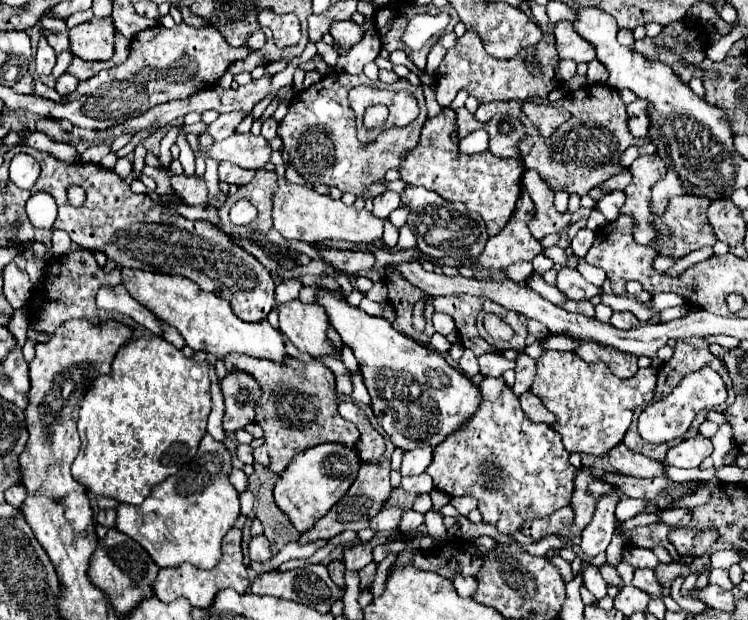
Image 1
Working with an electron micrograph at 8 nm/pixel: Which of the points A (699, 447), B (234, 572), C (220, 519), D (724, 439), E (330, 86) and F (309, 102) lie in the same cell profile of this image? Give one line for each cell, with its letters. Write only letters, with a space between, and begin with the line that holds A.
A
B
C
D
E F

